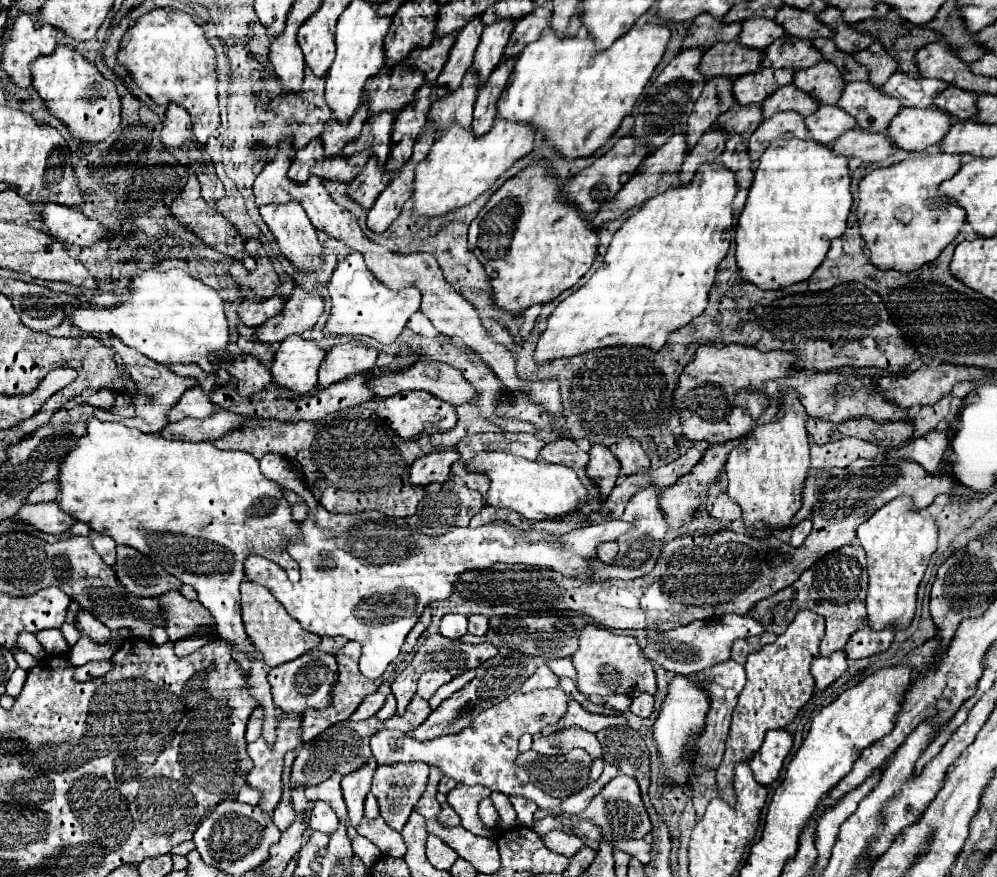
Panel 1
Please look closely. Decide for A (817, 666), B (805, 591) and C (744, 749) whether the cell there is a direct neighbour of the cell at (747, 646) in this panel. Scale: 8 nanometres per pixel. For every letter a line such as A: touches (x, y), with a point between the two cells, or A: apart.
A: apart
B: touches (771, 632)
C: touches (759, 649)

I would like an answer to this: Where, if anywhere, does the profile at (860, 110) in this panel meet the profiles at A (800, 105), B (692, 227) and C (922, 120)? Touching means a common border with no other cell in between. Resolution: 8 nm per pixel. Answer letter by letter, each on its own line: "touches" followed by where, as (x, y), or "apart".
A: apart
B: apart
C: touches (892, 118)

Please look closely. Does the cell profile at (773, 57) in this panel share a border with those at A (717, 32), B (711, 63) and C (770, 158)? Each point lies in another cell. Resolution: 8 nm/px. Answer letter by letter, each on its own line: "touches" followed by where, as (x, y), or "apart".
A: apart
B: touches (763, 57)
C: apart

